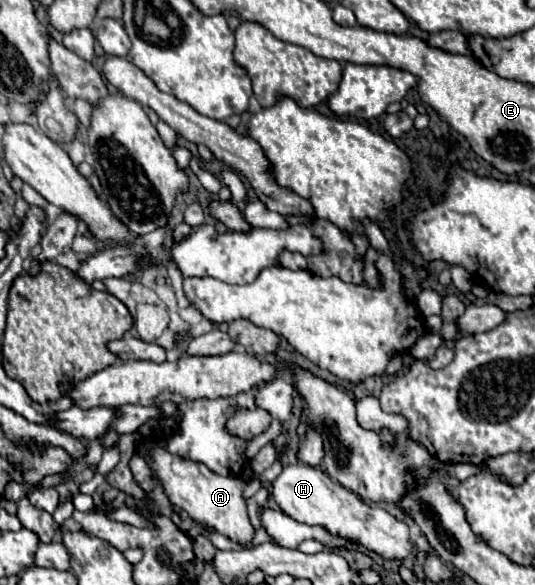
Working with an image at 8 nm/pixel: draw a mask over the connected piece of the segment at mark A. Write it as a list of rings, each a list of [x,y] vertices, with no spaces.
[[[152,442],[152,446],[148,448],[146,460],[152,468],[154,478],[162,484],[162,490],[168,496],[170,504],[182,508],[184,512],[188,512],[190,518],[194,518],[206,526],[212,526],[216,532],[228,536],[234,542],[248,544],[252,540],[254,528],[250,524],[250,518],[246,512],[246,502],[242,498],[242,488],[246,486],[246,482],[240,482],[238,478],[232,478],[232,476],[220,476],[220,474],[208,470],[208,466],[202,462],[174,456],[168,450],[164,450],[162,446],[158,446],[156,442]]]

